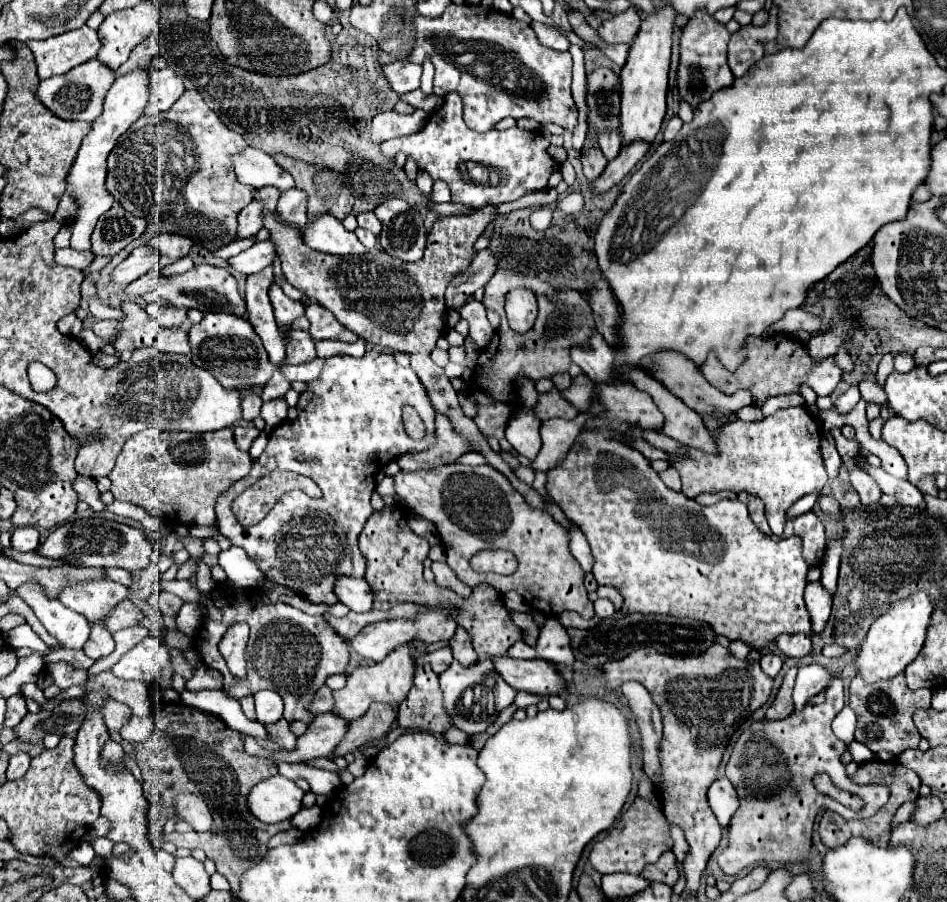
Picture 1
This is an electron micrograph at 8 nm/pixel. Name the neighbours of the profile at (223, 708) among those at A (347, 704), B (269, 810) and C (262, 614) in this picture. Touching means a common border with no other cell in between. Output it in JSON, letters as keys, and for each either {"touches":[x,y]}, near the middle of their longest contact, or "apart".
{"A":"apart","B":"apart","C":{"touches":[229,695]}}

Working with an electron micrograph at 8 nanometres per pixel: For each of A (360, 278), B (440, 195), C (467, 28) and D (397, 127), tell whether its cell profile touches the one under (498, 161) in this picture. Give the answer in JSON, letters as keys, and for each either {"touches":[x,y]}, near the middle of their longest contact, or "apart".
{"A":{"touches":[486,205]},"B":{"touches":[447,185]},"C":{"touches":[462,114]},"D":{"touches":[409,133]}}

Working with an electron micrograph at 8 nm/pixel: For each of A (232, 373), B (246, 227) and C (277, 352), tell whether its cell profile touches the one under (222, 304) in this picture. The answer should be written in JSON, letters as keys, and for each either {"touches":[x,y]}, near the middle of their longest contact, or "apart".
{"A":{"touches":[226,313]},"B":"apart","C":{"touches":[246,307]}}

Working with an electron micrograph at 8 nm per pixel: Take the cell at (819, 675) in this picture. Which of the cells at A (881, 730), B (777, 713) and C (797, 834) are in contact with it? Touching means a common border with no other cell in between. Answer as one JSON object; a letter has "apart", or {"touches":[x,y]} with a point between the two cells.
{"A":"apart","B":{"touches":[792,689]},"C":{"touches":[828,682]}}

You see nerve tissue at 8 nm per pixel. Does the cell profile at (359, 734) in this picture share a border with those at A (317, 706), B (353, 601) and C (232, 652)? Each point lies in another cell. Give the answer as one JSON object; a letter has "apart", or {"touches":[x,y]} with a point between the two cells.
{"A":"apart","B":"apart","C":"apart"}

